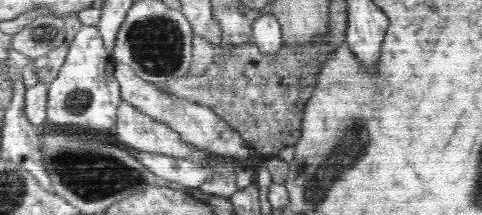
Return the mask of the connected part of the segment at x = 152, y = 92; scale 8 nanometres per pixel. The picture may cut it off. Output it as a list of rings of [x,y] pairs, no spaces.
[[[119,62],[115,63],[115,78],[120,83],[122,101],[127,101],[135,109],[139,109],[141,113],[149,115],[161,124],[168,125],[179,133],[182,141],[195,145],[197,149],[205,149],[215,157],[235,159],[241,163],[249,162],[247,153],[250,149],[247,148],[239,133],[210,107],[190,100],[179,100],[179,98],[173,97],[173,94],[165,92],[163,88],[157,87],[157,84],[141,79],[129,66]]]

